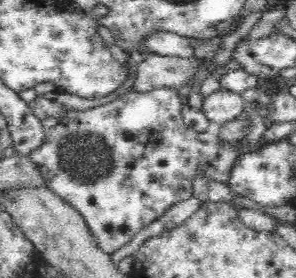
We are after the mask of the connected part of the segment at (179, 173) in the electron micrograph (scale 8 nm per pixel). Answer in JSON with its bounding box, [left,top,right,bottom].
[29,84,248,253]

